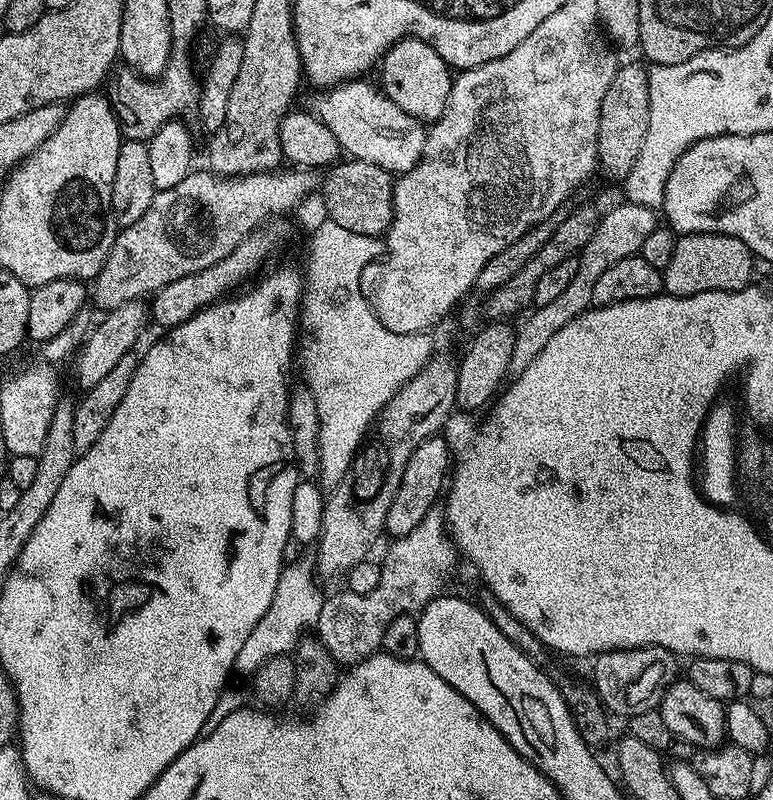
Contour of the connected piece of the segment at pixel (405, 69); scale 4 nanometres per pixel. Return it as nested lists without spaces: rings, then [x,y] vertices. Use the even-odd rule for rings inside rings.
[[[411,38],[398,41],[382,57],[379,72],[384,95],[406,114],[423,122],[434,122],[446,110],[446,102],[452,93],[454,72],[426,42]]]

